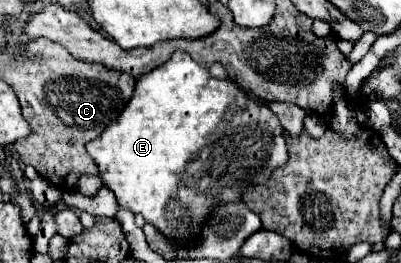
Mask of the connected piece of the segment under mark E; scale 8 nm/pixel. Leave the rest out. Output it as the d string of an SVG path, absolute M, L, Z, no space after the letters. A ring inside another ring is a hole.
M177 52L165 64L161 64L159 68L155 68L149 74L143 74L141 78L137 78L137 86L135 86L133 98L129 100L129 106L125 106L121 118L117 118L111 126L107 126L93 142L87 142L85 148L87 148L89 156L93 158L95 166L99 168L99 176L101 176L103 186L109 188L115 194L117 204L127 208L127 210L131 210L133 214L143 214L143 218L149 224L159 228L173 242L189 242L197 234L197 228L201 226L201 222L205 222L205 218L209 216L209 210L213 210L219 202L239 200L243 190L249 184L265 184L269 180L271 172L287 162L287 146L285 146L283 128L281 128L277 116L267 106L247 98L233 82L209 78L209 70L207 68L199 66L189 56L177 56Z

